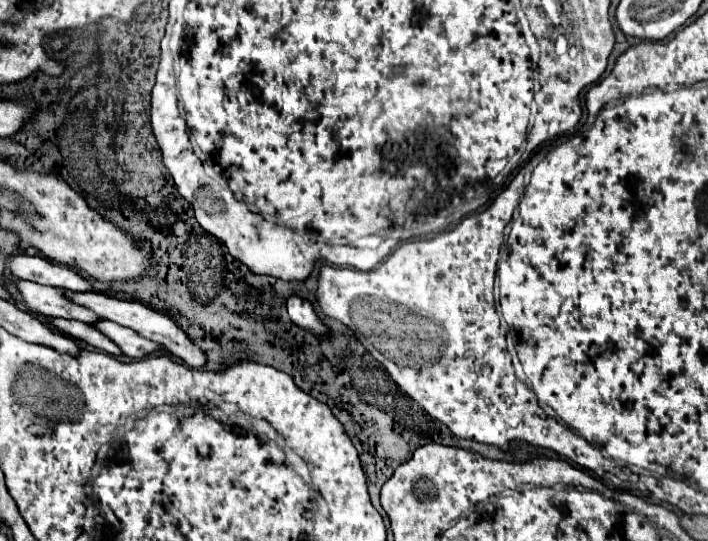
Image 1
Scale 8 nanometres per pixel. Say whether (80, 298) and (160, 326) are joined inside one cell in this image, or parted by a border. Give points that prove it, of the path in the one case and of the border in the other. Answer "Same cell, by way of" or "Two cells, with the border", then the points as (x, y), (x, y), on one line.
Same cell, by way of (145, 323)

